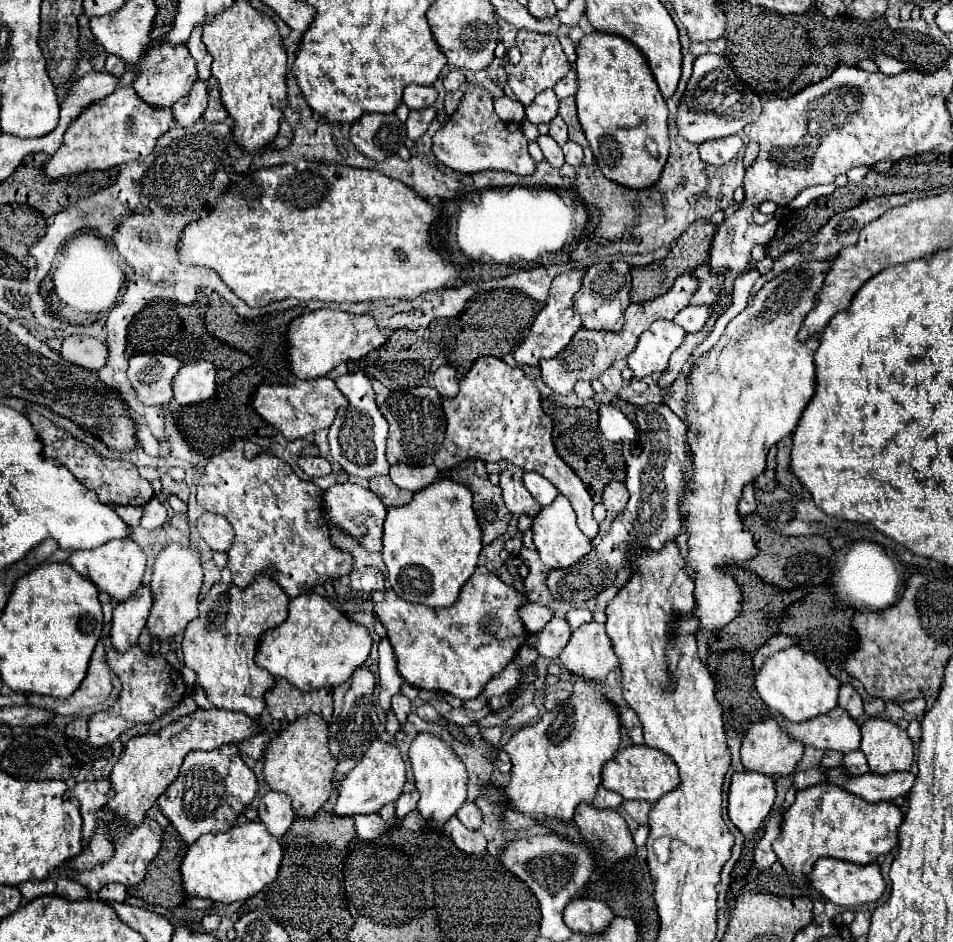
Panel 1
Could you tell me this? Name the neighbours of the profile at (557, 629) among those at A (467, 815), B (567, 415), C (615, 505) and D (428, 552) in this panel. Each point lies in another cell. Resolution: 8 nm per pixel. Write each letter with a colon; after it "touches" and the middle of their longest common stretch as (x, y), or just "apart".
A: apart
B: apart
C: apart
D: apart

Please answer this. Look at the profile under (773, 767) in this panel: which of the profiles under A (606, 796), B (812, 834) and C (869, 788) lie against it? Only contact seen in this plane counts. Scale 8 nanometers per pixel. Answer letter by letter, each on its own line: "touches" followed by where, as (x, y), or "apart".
A: apart
B: apart
C: apart

